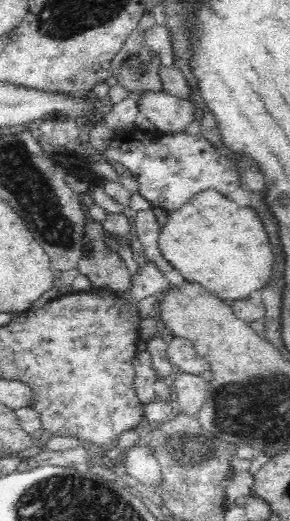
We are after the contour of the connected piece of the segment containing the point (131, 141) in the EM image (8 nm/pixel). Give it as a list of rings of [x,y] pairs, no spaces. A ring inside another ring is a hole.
[[[142,129],[121,130],[116,133],[111,145],[103,153],[93,149],[90,142],[81,143],[81,145],[85,145],[85,153],[89,155],[89,159],[85,159],[85,155],[71,151],[71,148],[68,154],[65,152],[56,154],[54,151],[53,153],[43,151],[43,154],[49,158],[53,166],[61,168],[67,175],[85,179],[89,185],[101,182],[97,178],[93,179],[91,172],[93,159],[95,161],[117,161],[137,175],[138,193],[150,202],[151,207],[159,207],[169,213],[185,205],[199,191],[212,187],[226,195],[242,187],[237,163],[221,155],[207,138],[194,131],[165,134],[159,139],[152,139]]]

